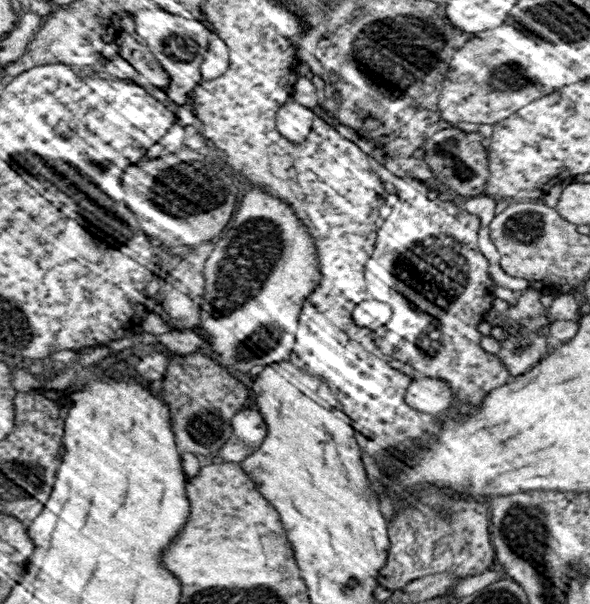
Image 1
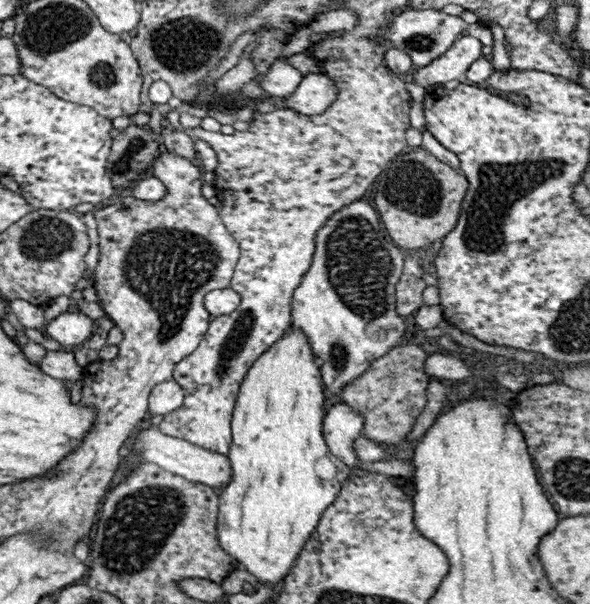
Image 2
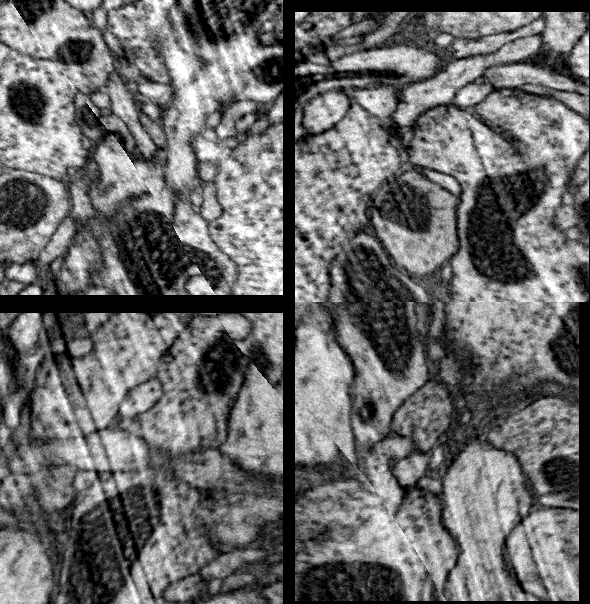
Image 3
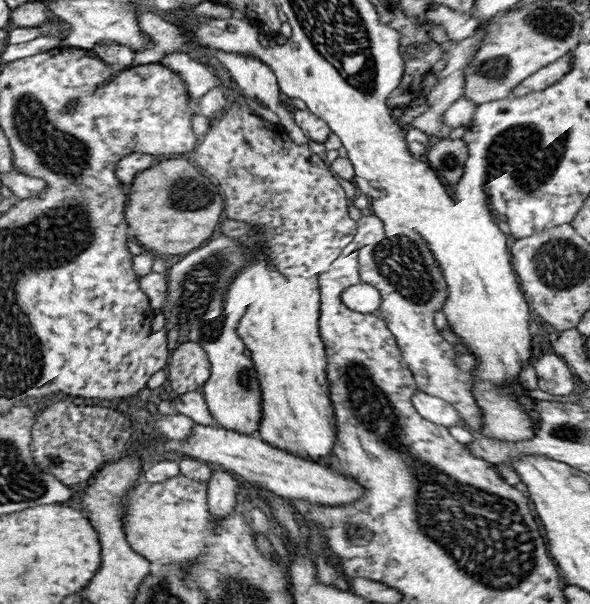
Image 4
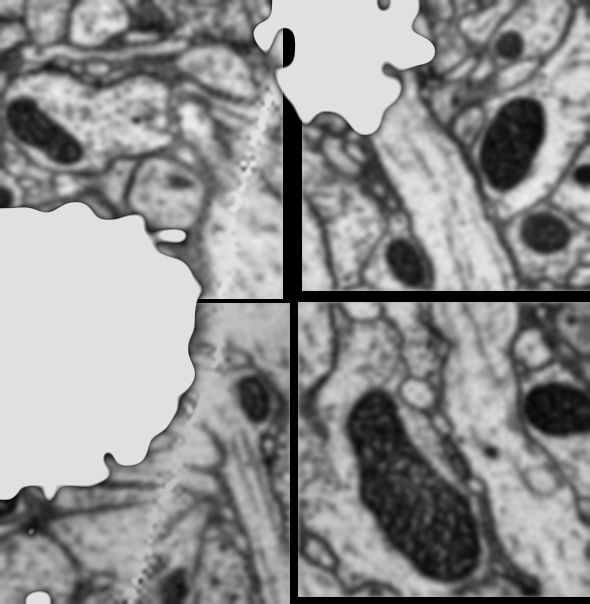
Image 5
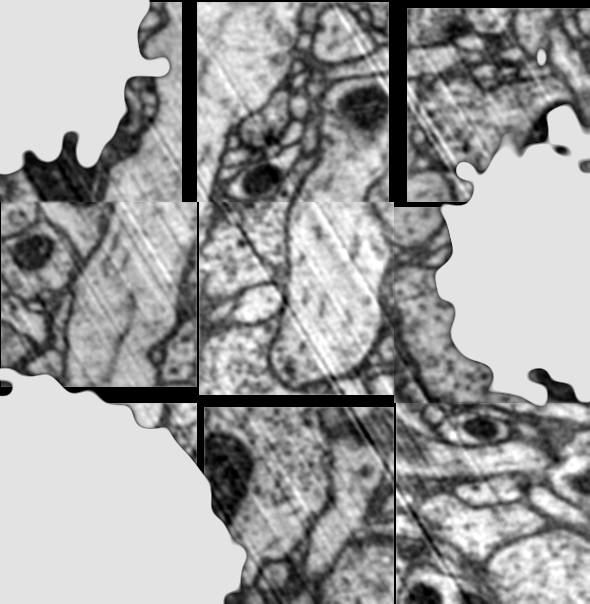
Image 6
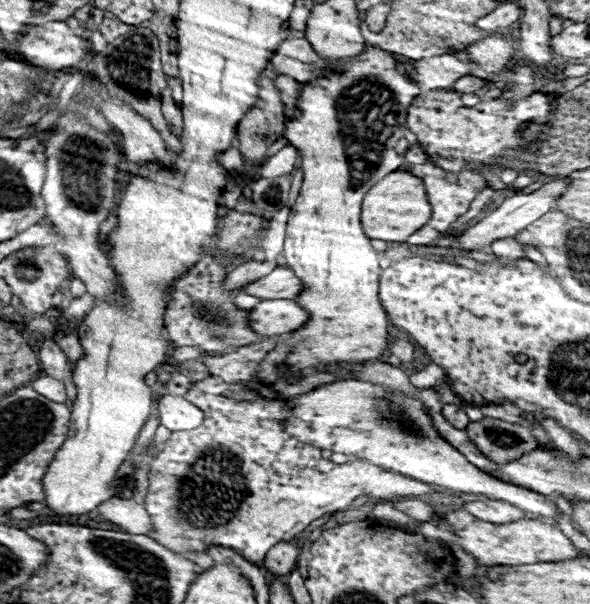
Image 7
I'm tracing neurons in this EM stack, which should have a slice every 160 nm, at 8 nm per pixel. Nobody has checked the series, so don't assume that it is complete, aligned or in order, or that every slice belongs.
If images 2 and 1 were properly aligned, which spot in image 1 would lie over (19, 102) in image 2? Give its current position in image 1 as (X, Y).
(588, 96)

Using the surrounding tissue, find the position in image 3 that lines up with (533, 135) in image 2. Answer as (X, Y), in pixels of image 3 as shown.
(531, 157)

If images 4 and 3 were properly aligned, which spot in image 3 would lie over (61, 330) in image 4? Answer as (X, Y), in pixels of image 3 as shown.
(527, 331)

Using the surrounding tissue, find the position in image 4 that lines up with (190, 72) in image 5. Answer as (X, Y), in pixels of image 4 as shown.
(221, 58)

